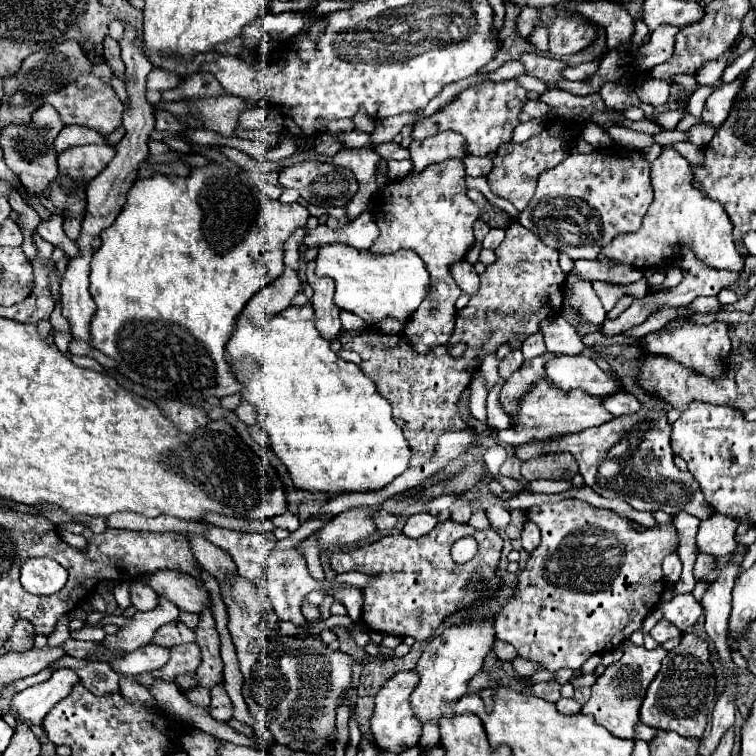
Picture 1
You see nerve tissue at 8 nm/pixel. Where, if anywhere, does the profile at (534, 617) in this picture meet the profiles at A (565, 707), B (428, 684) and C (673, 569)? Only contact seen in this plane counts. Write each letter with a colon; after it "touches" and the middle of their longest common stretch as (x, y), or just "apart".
A: apart
B: touches (494, 629)
C: touches (661, 565)

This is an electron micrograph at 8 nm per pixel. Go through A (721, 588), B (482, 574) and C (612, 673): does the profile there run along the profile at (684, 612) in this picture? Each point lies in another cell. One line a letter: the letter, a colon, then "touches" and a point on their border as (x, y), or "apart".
A: touches (702, 607)
B: apart
C: apart

